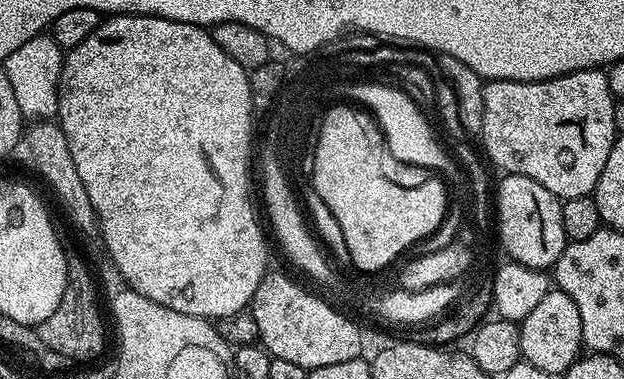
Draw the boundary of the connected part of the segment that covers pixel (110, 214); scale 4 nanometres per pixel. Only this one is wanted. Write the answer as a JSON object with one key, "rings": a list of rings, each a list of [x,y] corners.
{"rings":[[[110,16],[110,17],[109,17],[109,18],[106,18],[106,19],[103,19],[103,20],[102,20],[102,21],[101,21],[101,23],[99,23],[99,25],[98,25],[98,28],[97,28],[97,29],[96,29],[96,30],[92,30],[92,34],[88,34],[88,38],[84,38],[84,42],[80,42],[80,46],[76,46],[76,47],[75,47],[75,48],[72,48],[72,49],[69,49],[69,51],[67,51],[67,52],[66,52],[66,53],[65,53],[65,56],[64,56],[64,59],[63,59],[63,61],[62,61],[62,73],[61,73],[61,74],[60,74],[60,78],[59,78],[59,79],[58,79],[58,115],[57,115],[57,117],[56,117],[56,123],[57,123],[57,125],[58,125],[58,127],[59,127],[59,128],[61,128],[61,129],[62,129],[62,133],[63,133],[63,134],[64,134],[64,138],[68,138],[68,150],[72,150],[72,162],[76,162],[76,171],[77,171],[77,172],[78,172],[78,173],[80,173],[80,182],[84,182],[84,190],[88,190],[88,198],[92,198],[92,206],[93,206],[93,207],[94,207],[94,209],[95,209],[95,210],[96,210],[96,214],[97,214],[97,215],[98,215],[98,230],[99,230],[99,233],[100,233],[100,240],[103,240],[103,242],[104,242],[104,243],[106,243],[106,248],[107,248],[107,250],[108,250],[108,251],[110,251],[110,260],[111,260],[111,262],[112,262],[112,263],[114,263],[114,268],[115,268],[115,270],[116,270],[116,271],[118,271],[118,272],[119,272],[119,274],[120,274],[120,275],[122,275],[122,276],[123,276],[123,278],[124,278],[124,279],[126,279],[126,280],[127,280],[127,282],[128,282],[128,283],[130,283],[130,284],[127,284],[127,285],[128,285],[128,288],[129,288],[129,291],[131,291],[131,292],[139,292],[139,293],[140,293],[140,295],[141,295],[141,296],[143,296],[143,297],[144,297],[144,298],[152,298],[152,302],[160,302],[160,306],[168,306],[168,310],[176,310],[176,311],[177,311],[177,312],[179,312],[179,313],[180,313],[180,314],[192,314],[192,315],[193,315],[193,316],[204,316],[204,317],[207,317],[207,318],[219,318],[219,317],[221,317],[221,316],[228,316],[228,317],[232,317],[232,316],[234,316],[234,315],[236,315],[236,314],[237,314],[237,313],[238,313],[238,312],[241,312],[241,311],[243,311],[243,309],[245,309],[245,308],[246,308],[246,307],[247,307],[247,305],[249,305],[249,303],[250,303],[250,301],[251,301],[251,300],[253,300],[253,298],[254,298],[254,295],[255,295],[255,294],[256,294],[256,290],[257,290],[257,289],[258,289],[258,287],[259,287],[259,286],[260,286],[260,282],[261,282],[261,281],[262,281],[262,280],[263,280],[263,278],[265,278],[265,276],[267,276],[267,275],[268,275],[268,268],[266,268],[266,236],[265,236],[265,234],[264,234],[264,233],[262,233],[262,228],[261,228],[261,226],[260,226],[260,225],[258,225],[258,220],[257,220],[257,218],[256,218],[256,217],[254,217],[254,204],[253,204],[253,202],[252,202],[252,201],[250,201],[250,135],[252,135],[252,136],[254,136],[254,135],[255,135],[255,132],[256,132],[256,115],[255,115],[255,112],[254,112],[254,103],[255,103],[255,101],[254,101],[254,100],[253,100],[253,99],[252,99],[252,97],[251,97],[251,94],[250,94],[250,76],[249,76],[249,75],[248,75],[248,72],[247,72],[247,69],[245,69],[245,68],[241,68],[241,66],[239,66],[239,64],[237,64],[237,63],[236,63],[236,62],[232,62],[232,58],[228,58],[228,54],[224,54],[224,50],[220,50],[220,46],[216,46],[216,42],[215,42],[215,41],[214,41],[214,40],[213,40],[213,39],[212,39],[212,38],[211,38],[211,37],[210,37],[210,33],[209,33],[209,31],[207,31],[207,29],[206,29],[206,28],[205,28],[205,27],[202,27],[202,26],[199,26],[199,25],[196,25],[196,24],[185,24],[185,23],[184,23],[184,22],[176,22],[176,21],[175,21],[175,20],[169,20],[169,19],[168,19],[168,18],[160,18],[160,17],[159,17],[159,16]]]}

